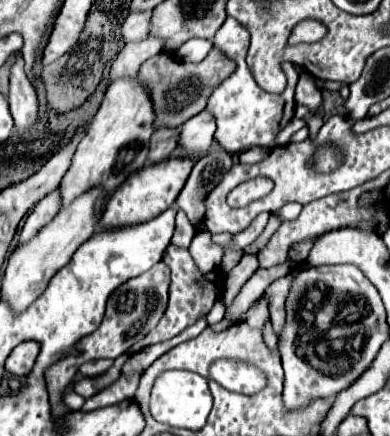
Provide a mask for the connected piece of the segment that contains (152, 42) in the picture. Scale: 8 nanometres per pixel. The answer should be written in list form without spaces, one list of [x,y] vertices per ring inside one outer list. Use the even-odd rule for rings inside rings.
[[[147,37],[145,41],[125,45],[111,65],[109,83],[119,77],[135,77],[139,73],[139,67],[153,55],[161,53],[161,49],[163,49],[163,41],[157,37]]]

